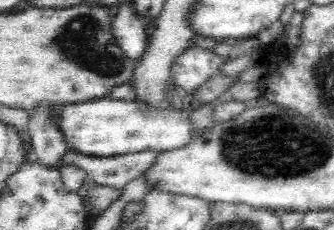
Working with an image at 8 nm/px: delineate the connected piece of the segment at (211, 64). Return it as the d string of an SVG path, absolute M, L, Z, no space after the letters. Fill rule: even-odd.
M190 47L173 68L175 85L186 89L188 94L196 93L213 75L220 74L226 61L212 50Z

